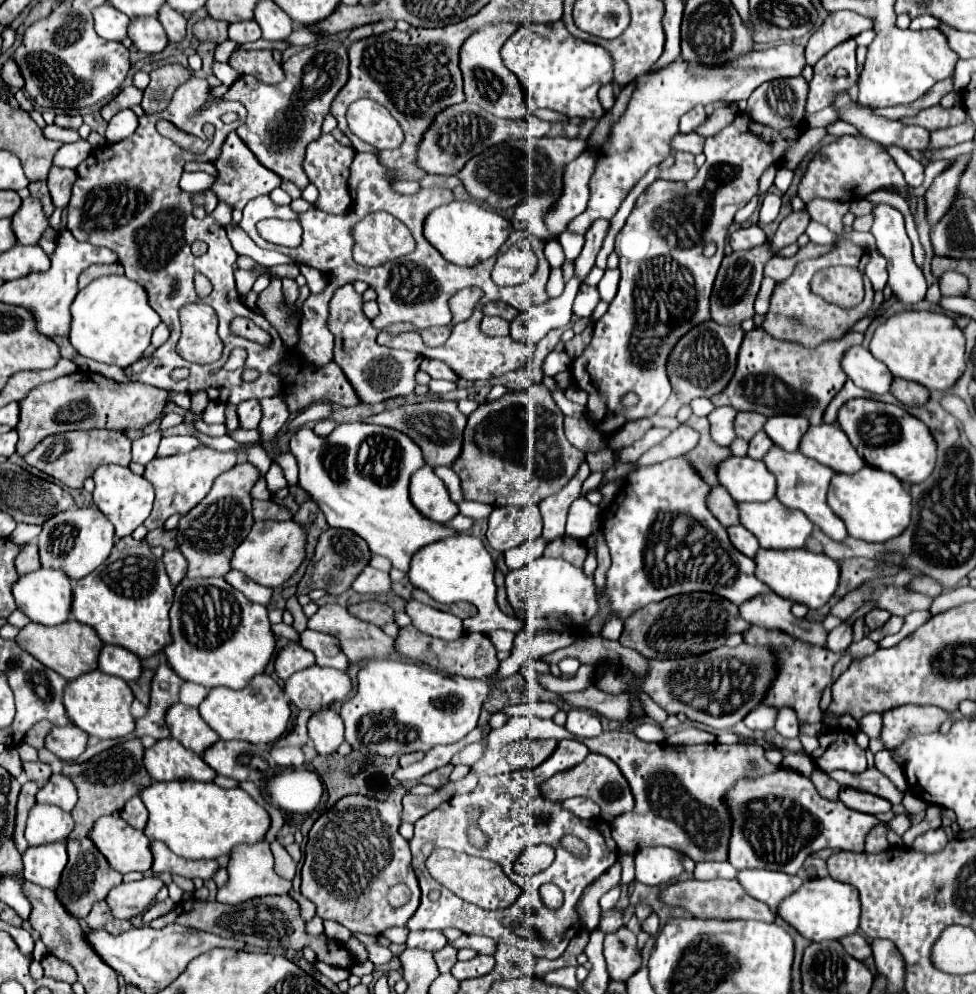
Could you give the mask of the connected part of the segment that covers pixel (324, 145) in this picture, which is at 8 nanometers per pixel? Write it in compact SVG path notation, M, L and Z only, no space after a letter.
M320 135L318 139L314 139L308 147L306 147L306 159L304 159L304 171L310 179L310 183L314 183L320 191L320 199L318 199L318 209L326 211L326 213L334 213L334 215L346 215L350 209L350 195L346 189L346 181L348 181L348 169L350 163L354 159L354 149L340 145L332 135Z

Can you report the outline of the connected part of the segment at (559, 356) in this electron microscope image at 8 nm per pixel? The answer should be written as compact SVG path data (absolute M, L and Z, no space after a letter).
M552 351L552 353L546 357L544 365L542 365L542 373L544 373L546 377L554 377L556 373L566 371L566 369L570 367L570 363L572 363L572 359L568 357L566 351Z

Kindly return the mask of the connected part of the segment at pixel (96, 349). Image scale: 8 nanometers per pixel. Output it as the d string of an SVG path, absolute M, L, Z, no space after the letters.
M102 275L94 279L76 295L70 311L72 329L68 339L72 347L88 359L118 367L128 367L138 361L144 349L150 345L154 327L160 325L158 313L148 305L144 287L126 275Z

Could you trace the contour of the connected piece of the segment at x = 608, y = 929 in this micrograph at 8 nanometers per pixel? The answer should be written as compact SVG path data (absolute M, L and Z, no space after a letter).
M612 907L608 911L600 911L600 923L598 929L604 933L614 933L620 927L624 927L624 909Z

